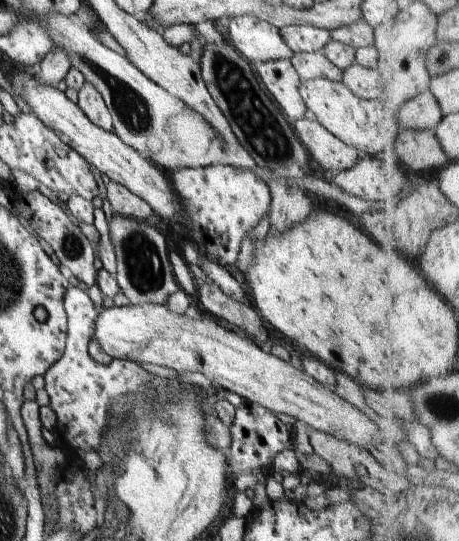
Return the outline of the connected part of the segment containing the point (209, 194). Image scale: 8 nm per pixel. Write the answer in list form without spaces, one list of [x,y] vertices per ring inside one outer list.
[[[222,164],[198,169],[184,168],[166,174],[184,208],[184,223],[194,234],[194,240],[204,239],[208,249],[206,252],[216,255],[219,265],[235,264],[244,236],[269,214],[272,202],[269,186],[252,170]]]

